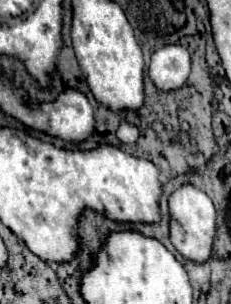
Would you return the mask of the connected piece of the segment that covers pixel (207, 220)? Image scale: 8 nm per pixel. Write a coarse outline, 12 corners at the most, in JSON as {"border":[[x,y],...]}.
{"border":[[193,185],[169,199],[171,243],[189,261],[209,261],[215,207]]}

